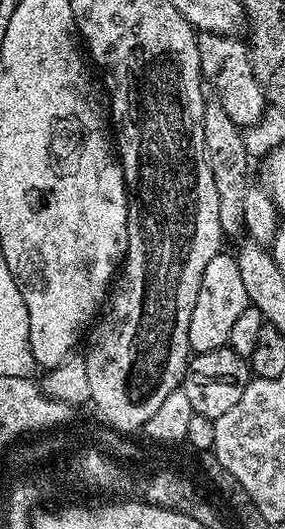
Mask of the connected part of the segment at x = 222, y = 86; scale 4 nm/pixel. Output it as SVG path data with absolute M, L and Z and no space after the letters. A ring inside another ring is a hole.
M206 33L199 37L199 72L202 80L208 86L215 88L214 96L219 100L221 105L225 107L225 113L233 119L233 123L237 123L241 127L258 124L264 113L265 98L263 89L260 87L255 72L251 66L251 54L248 46L239 42L238 36L226 37L220 33Z

